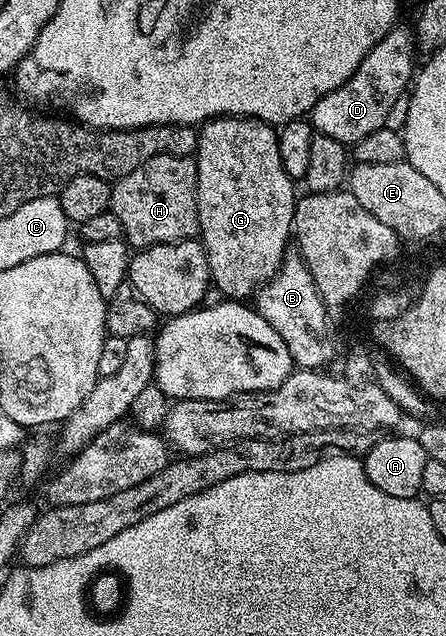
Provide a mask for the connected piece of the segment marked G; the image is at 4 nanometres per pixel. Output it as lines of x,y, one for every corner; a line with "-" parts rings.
215,116
213,117
213,119
205,121
205,123
200,125
199,128
199,135
197,138
197,151
195,153
195,159
197,161
197,209
199,210
199,226
201,227
199,239
201,245
205,248
205,253
207,254
207,266
209,267
209,279
211,281
212,287
216,289
216,291
218,288
218,290
222,292
220,295
230,300
240,300
242,302
248,301
250,297
252,297
254,293
256,293
258,288
264,288
265,285
268,284
269,281
277,275
277,271
279,270
281,261
284,260
287,255
287,249
285,249
285,247
287,247
288,244
290,247
291,237
294,235
293,215
295,214
295,210
297,209
299,192
296,192
296,190
293,189
296,188
295,181
289,177
289,175
287,174
287,170
283,170
283,158
279,158
279,142
277,141
277,133
278,129
274,127
274,125
264,124
262,120
256,120
255,118
251,118
250,116

